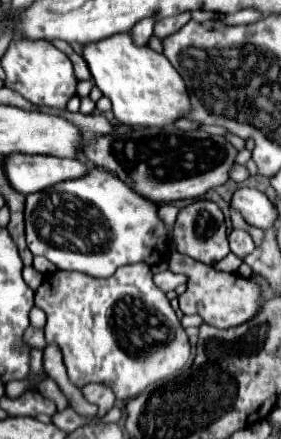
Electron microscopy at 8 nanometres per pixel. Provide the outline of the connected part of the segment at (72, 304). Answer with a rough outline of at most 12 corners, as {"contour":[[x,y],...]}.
{"contour":[[144,263],[44,275],[76,387],[126,401],[192,365]]}

